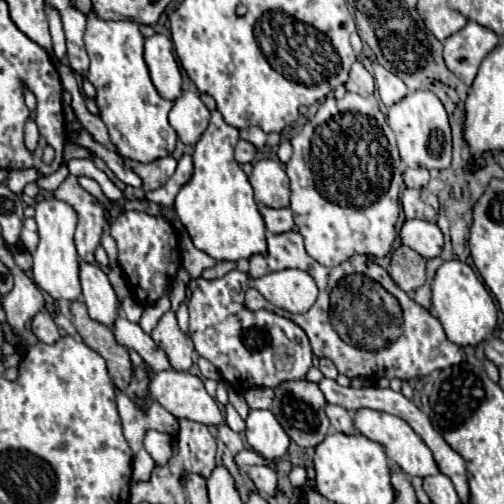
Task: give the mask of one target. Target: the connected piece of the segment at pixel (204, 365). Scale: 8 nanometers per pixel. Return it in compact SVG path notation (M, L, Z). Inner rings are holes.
M199 356L198 367L202 377L205 379L219 380L220 374L218 370L205 358Z

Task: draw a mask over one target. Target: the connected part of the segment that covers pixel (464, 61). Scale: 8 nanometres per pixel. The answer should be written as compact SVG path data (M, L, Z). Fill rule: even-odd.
M468 21L464 29L444 41L444 61L458 79L472 85L482 59L496 47L496 43L496 33Z

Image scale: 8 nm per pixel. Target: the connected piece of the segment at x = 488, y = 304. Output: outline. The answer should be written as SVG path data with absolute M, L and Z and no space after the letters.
M446 261L436 271L436 277L432 283L432 309L438 321L442 323L446 337L460 347L482 343L486 337L494 333L498 325L496 305L490 293L480 283L472 267L462 261Z

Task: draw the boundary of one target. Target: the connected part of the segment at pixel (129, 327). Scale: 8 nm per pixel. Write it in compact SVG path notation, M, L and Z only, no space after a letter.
M120 315L114 325L112 325L114 337L116 341L126 347L126 349L134 349L154 371L164 371L170 369L168 357L164 355L164 351L152 341L150 335L146 335L140 325L130 323L124 315Z

